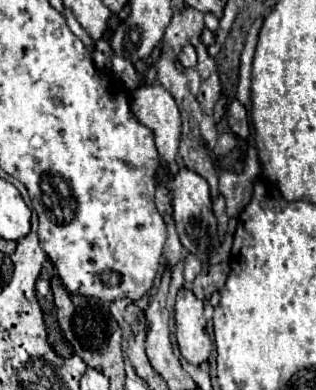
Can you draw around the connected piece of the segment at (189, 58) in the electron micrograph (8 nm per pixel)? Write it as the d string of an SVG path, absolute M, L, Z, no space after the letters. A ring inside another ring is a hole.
M184 45L182 47L182 51L180 51L180 55L178 55L178 61L186 67L186 69L190 69L190 67L196 67L196 49L194 49L194 45Z

